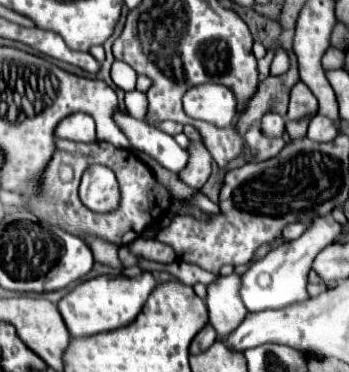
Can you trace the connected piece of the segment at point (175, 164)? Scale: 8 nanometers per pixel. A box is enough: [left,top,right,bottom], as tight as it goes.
[113,109,187,173]

